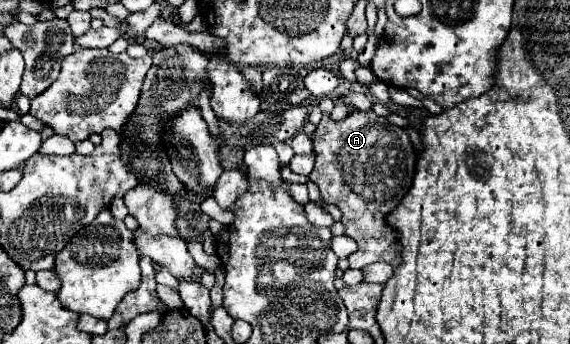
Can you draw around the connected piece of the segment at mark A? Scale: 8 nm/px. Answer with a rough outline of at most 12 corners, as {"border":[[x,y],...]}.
{"border":[[373,110],[313,134],[309,178],[357,242],[351,268],[397,266],[385,214],[411,188],[407,132]]}

